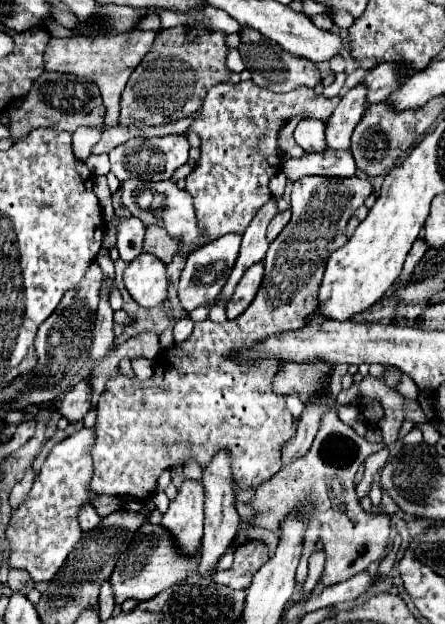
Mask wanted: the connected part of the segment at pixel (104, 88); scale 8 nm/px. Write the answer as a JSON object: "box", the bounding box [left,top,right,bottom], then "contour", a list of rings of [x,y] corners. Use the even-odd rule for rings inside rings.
{"box":[45,28,155,126],"contour":[[[137,28],[127,34],[111,34],[111,38],[51,38],[45,50],[45,70],[93,78],[107,106],[107,126],[115,126],[119,120],[119,94],[123,92],[123,86],[127,84],[127,78],[131,76],[135,66],[143,60],[143,54],[151,48],[153,40],[155,32],[143,32]]]}

